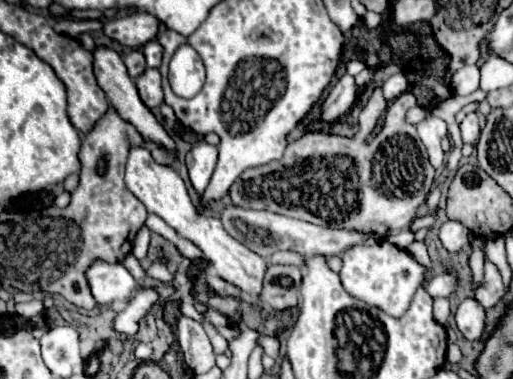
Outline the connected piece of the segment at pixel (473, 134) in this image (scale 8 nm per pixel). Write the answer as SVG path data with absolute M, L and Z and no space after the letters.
M469 113L461 121L461 137L463 137L463 143L471 143L471 145L477 143L477 137L479 137L479 119L477 119L475 113Z

